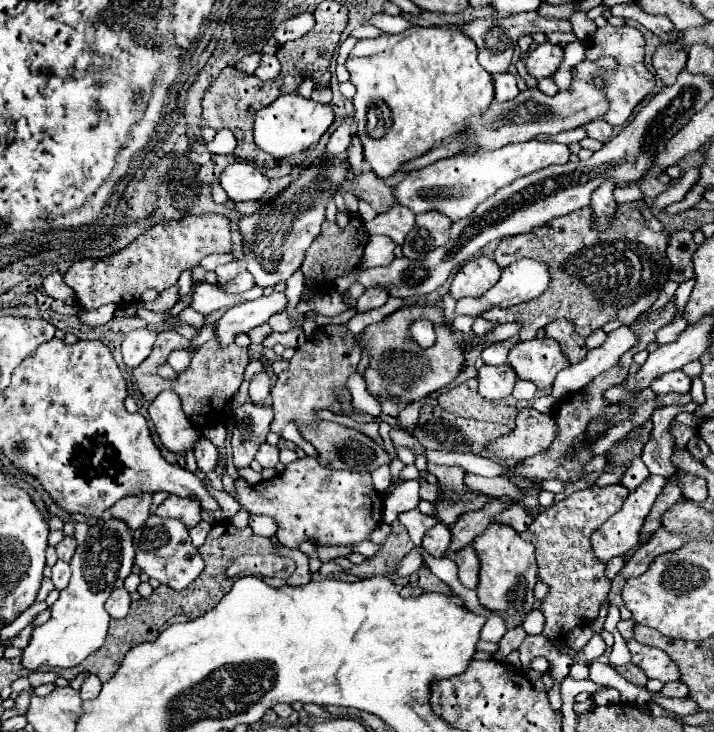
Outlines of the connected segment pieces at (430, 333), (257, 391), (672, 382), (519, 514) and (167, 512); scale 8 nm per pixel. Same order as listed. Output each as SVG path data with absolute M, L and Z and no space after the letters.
M418 320L416 324L412 324L410 334L422 348L430 348L430 344L434 344L434 330L428 320Z
M260 372L260 374L256 374L254 378L252 378L252 382L250 382L250 400L252 400L252 404L256 404L256 406L262 406L264 402L266 402L266 398L270 396L270 378L268 378L268 374L266 372Z
M676 370L656 378L650 388L654 390L656 396L662 396L662 394L670 394L670 392L676 392L676 394L688 394L690 392L690 378L684 374L682 370Z
M516 504L512 508L508 508L506 512L500 512L496 518L494 518L496 524L506 524L510 528L514 528L518 534L526 532L526 528L530 526L532 518L526 516L526 510L524 508L518 508Z
M168 496L154 512L160 518L174 518L180 520L186 528L194 528L202 520L202 510L194 500L182 500L180 496Z

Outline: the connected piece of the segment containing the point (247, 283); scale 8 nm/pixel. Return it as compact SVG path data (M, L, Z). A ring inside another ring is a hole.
M240 272L234 280L230 280L226 286L224 286L224 292L230 292L230 294L240 294L240 292L246 292L254 286L254 278L248 274L248 272Z

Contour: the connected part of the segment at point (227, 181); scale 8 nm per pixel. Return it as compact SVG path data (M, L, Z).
M236 162L222 172L220 186L226 190L230 200L252 202L252 200L260 200L268 192L270 178L264 176L250 162Z

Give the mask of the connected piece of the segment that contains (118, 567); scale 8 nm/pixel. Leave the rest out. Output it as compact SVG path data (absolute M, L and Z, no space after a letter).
M108 518L98 520L96 526L90 528L86 544L76 548L76 554L70 560L72 578L68 588L60 592L60 598L54 602L52 618L34 628L32 638L22 654L22 666L26 670L38 670L42 664L58 664L58 668L78 666L92 652L96 652L108 634L110 616L104 610L106 598L124 584L124 578L132 572L134 564L134 548L132 534L126 530L126 524L120 520Z

